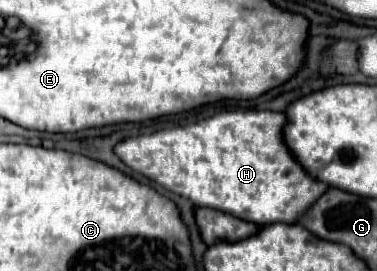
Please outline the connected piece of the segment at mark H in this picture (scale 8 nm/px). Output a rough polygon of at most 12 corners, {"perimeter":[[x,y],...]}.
{"perimeter":[[220,112],[114,146],[162,188],[259,226],[326,184],[286,116]]}

